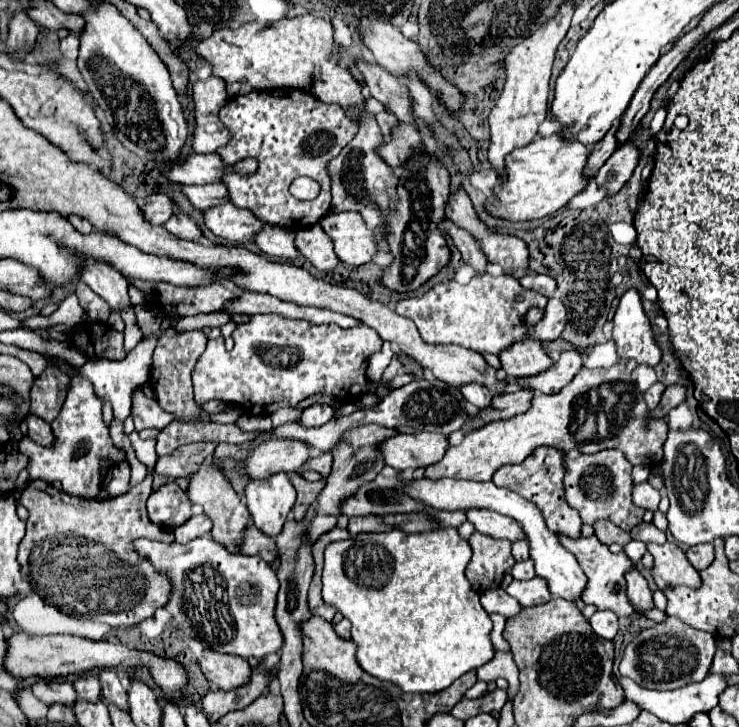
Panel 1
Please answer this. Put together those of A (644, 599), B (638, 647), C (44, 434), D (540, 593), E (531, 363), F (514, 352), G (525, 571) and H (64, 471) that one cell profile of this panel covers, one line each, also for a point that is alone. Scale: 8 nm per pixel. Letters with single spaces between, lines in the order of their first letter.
A
B
C
D
E F
G
H

